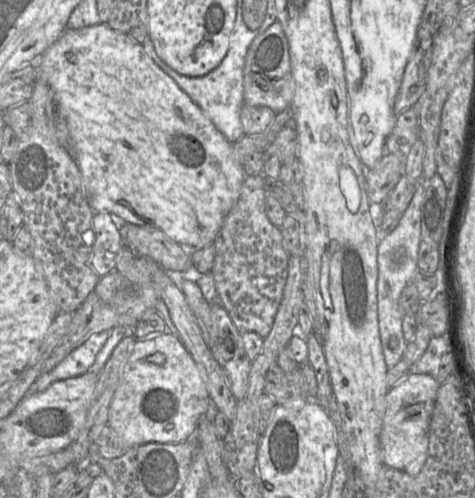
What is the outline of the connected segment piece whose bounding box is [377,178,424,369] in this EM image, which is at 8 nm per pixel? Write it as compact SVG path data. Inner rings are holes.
M424 179L417 182L413 197L402 213L396 228L378 244L377 265L377 306L378 324L383 353L388 369L393 368L404 357L408 343L403 332L403 313L399 307L402 291L412 279L417 269L418 250L421 242L421 215L424 199ZM396 336L399 344L395 349L389 345L390 338Z

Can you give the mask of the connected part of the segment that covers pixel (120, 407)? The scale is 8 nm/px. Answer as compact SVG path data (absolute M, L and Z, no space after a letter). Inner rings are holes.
M168 331L152 332L136 338L134 350L123 368L110 404L108 425L127 447L146 443L181 443L196 435L199 421L210 401L200 372L182 342Z

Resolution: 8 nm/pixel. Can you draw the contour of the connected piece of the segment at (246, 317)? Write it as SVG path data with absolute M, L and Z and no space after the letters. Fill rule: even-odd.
M263 174L246 176L239 197L225 216L214 239L212 268L220 304L239 332L255 332L265 338L271 331L288 274L289 253L281 228L273 225L265 211Z

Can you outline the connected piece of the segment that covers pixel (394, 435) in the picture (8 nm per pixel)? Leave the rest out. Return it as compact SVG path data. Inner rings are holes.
M411 373L407 379L390 388L380 433L383 464L417 476L428 458L429 427L440 384L432 374Z

